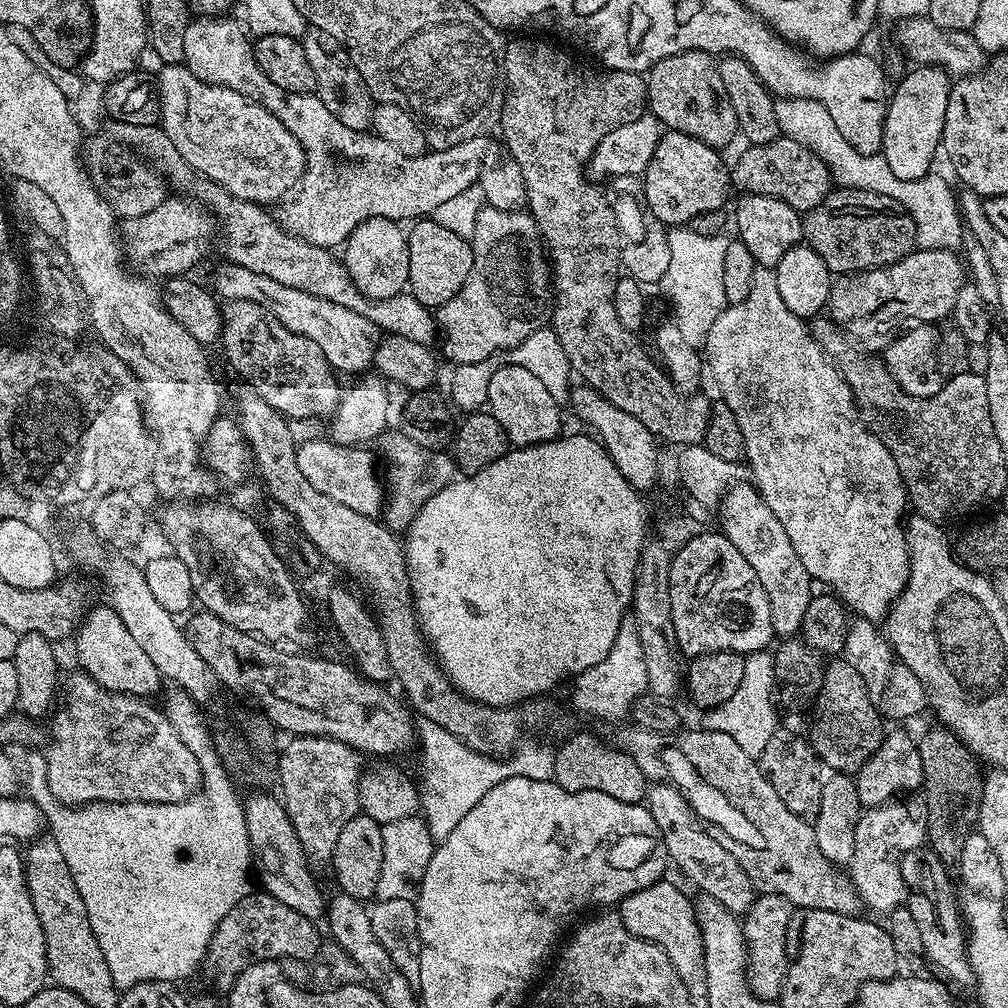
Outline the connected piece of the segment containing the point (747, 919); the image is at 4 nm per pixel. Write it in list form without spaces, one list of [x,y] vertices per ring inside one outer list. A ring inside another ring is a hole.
[[[769,892],[757,895],[747,912],[742,916],[744,941],[748,943],[748,985],[752,993],[763,1000],[779,1001],[780,993],[784,991],[784,980],[788,977],[788,926],[794,920],[794,905],[782,894]]]

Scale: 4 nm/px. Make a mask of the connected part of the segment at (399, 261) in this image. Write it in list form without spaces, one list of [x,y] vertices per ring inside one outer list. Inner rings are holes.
[[[371,216],[362,222],[344,241],[342,259],[350,278],[354,278],[354,286],[362,290],[369,300],[394,298],[394,294],[408,288],[408,237],[405,229],[397,221],[387,220],[384,216]]]

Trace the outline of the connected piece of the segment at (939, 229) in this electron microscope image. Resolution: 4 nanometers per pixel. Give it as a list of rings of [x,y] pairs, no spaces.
[[[780,98],[776,100],[774,114],[778,114],[778,126],[781,133],[792,140],[802,142],[832,172],[832,179],[837,185],[846,188],[861,188],[879,196],[896,200],[914,218],[916,227],[916,243],[920,248],[950,248],[961,247],[961,240],[966,225],[960,215],[958,196],[952,188],[936,174],[929,174],[916,181],[903,181],[896,178],[890,166],[882,155],[867,156],[858,154],[842,133],[838,126],[834,126],[834,118],[826,111],[826,106],[808,98]]]

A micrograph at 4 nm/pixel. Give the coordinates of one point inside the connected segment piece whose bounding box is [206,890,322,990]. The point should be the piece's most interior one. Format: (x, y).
(259, 928)

